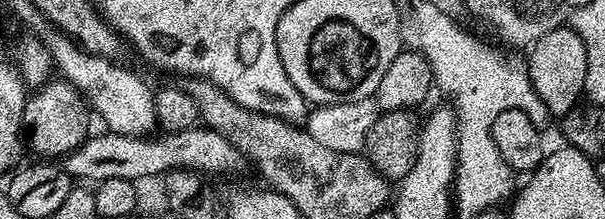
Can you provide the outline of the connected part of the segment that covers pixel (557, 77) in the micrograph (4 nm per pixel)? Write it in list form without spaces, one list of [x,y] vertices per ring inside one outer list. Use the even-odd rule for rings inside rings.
[[[569,24],[559,25],[557,29],[548,31],[548,35],[540,35],[540,39],[536,39],[533,45],[529,46],[527,53],[530,54],[528,54],[526,57],[526,69],[524,65],[524,73],[525,76],[526,73],[528,76],[530,76],[530,85],[532,88],[534,88],[535,95],[538,96],[540,100],[542,100],[543,107],[546,108],[547,111],[555,117],[555,119],[561,119],[568,116],[568,114],[572,112],[573,109],[575,109],[576,106],[579,104],[578,96],[581,98],[586,91],[586,75],[588,73],[588,51],[584,47],[584,39],[580,39],[580,35],[576,35],[576,31],[570,28]]]

